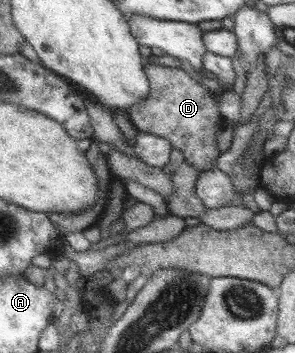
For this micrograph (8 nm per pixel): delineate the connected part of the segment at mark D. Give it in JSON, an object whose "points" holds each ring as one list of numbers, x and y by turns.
{"points":[[145,62,142,64,149,89,147,95,128,111,130,123,139,132,147,132,169,141,181,151,184,163,197,170,212,170,220,154,216,135,224,117,218,112,212,93,179,67,165,67]]}

